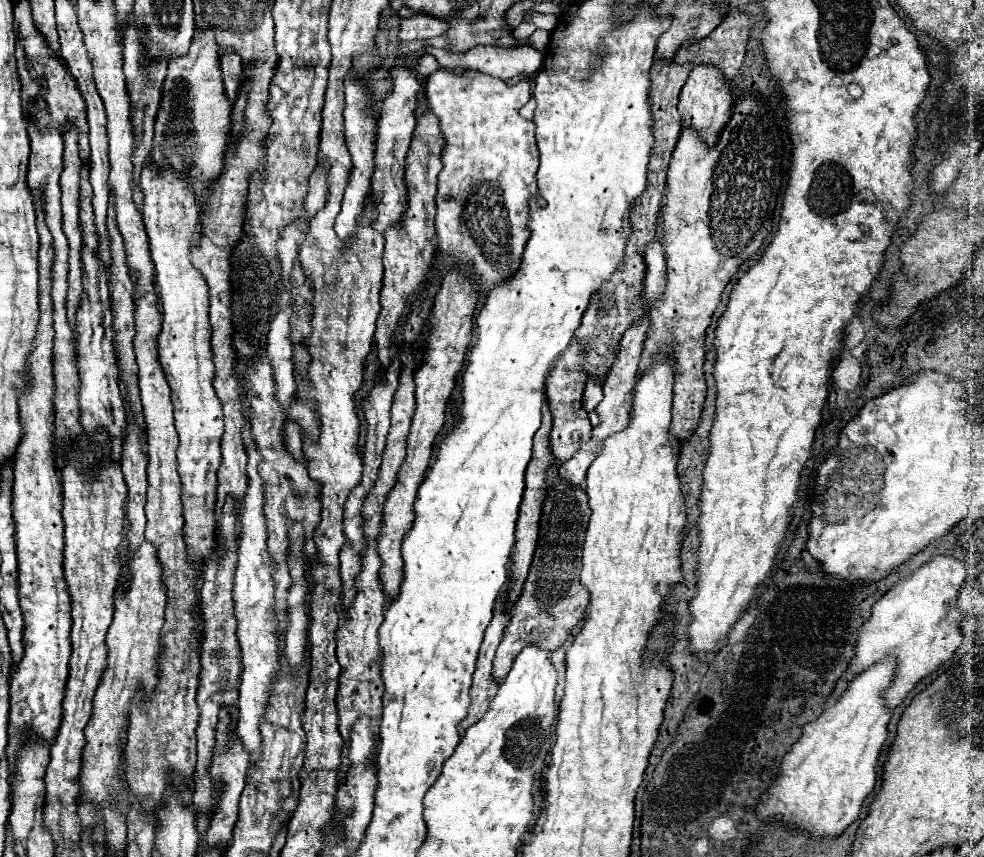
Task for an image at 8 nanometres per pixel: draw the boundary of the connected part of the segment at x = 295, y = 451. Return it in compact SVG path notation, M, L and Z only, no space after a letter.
M287 422L283 436L285 436L285 444L287 444L289 452L295 458L301 458L303 456L303 450L301 450L301 428L295 422Z

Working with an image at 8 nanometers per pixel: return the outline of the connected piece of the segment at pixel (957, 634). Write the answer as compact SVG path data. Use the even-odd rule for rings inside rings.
M935 556L931 562L923 564L911 578L901 580L899 584L895 584L873 606L871 618L859 630L859 638L857 638L857 646L855 646L855 660L851 660L851 668L847 668L847 680L843 676L843 680L835 688L835 696L839 694L839 690L845 688L845 684L849 680L859 676L859 672L865 672L867 668L871 668L879 660L885 660L887 656L893 656L895 658L895 676L893 676L891 686L883 692L883 698L885 698L887 708L891 708L891 710L897 708L905 700L905 696L915 688L915 684L919 680L923 680L925 676L929 676L931 672L941 668L955 654L955 650L961 646L961 640L963 640L963 634L961 634L963 614L955 604L957 604L959 592L961 592L961 586L963 586L965 580L967 580L967 568L961 560L955 560L951 556Z

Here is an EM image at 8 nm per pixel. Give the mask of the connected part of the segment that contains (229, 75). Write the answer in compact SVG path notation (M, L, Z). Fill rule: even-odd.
M225 54L221 58L221 72L223 72L223 84L225 84L225 92L227 98L231 102L235 102L237 92L239 92L239 84L241 84L241 58L237 54Z

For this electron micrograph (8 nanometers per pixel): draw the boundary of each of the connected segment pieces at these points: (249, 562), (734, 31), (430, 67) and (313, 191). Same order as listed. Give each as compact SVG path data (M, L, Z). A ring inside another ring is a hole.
M247 426L243 432L243 440L247 446L249 462L247 462L247 474L249 474L249 486L243 500L243 506L237 512L237 520L241 526L239 536L239 564L235 572L235 616L237 616L237 636L241 642L243 652L243 670L241 670L241 688L239 688L239 722L237 722L237 734L243 740L245 748L251 752L251 760L259 758L261 750L261 732L259 722L265 714L267 702L269 702L269 688L271 682L279 670L279 652L277 652L277 636L273 634L277 630L277 620L273 612L273 568L271 568L271 556L267 554L267 526L263 516L263 486L261 478L257 474L259 452L255 450L251 442L251 428Z
M731 12L713 32L711 36L707 36L705 40L699 40L699 42L691 42L691 44L685 44L677 50L675 54L675 62L689 62L693 66L715 66L719 68L719 72L723 74L723 78L727 78L729 82L737 76L743 60L745 60L745 46L747 46L747 38L749 38L749 30L751 30L751 18L743 12Z
M430 54L422 56L420 60L412 64L410 68L423 76L429 76L438 69L444 69L443 66L438 64L435 57Z
M317 164L309 178L309 194L305 198L305 210L309 212L309 218L319 212L327 198L327 182L325 182L325 168L323 164Z

